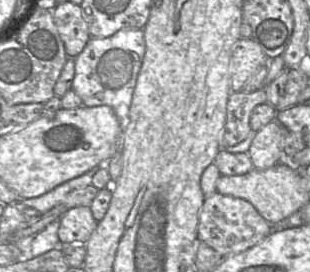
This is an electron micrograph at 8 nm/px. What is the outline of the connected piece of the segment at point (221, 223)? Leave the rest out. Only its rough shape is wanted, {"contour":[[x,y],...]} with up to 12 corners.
{"contour":[[205,198],[198,238],[221,255],[273,231],[248,201]]}

